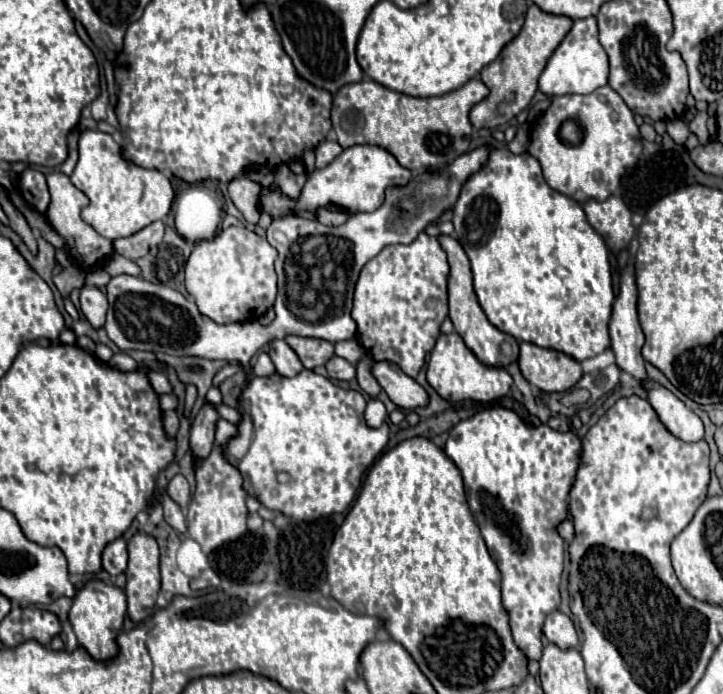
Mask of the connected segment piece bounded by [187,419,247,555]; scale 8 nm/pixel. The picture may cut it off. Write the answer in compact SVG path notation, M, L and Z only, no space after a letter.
M217 419L215 423L215 449L213 455L209 455L209 459L205 459L205 463L201 463L201 467L197 467L195 477L197 477L197 491L189 503L189 511L187 511L187 533L191 539L195 539L201 547L203 553L209 555L211 551L215 551L217 547L237 541L245 531L247 531L247 507L245 507L245 497L247 493L243 491L241 483L241 475L239 471L227 463L227 459L221 455L221 447L225 445L225 439L231 439L235 435L235 425L225 421L225 419Z

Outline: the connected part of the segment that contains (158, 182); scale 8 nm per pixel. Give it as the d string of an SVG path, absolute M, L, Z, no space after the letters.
M97 129L93 131L83 131L79 137L79 161L71 173L71 183L81 189L87 197L89 197L89 205L81 211L81 219L91 225L101 237L105 239L121 239L121 237L129 237L137 231L141 231L143 227L151 225L153 221L165 219L171 203L173 203L173 187L169 183L169 179L157 171L157 169L143 169L137 167L135 163L129 163L125 159L121 159L121 149L119 145L113 141L111 135L101 133Z

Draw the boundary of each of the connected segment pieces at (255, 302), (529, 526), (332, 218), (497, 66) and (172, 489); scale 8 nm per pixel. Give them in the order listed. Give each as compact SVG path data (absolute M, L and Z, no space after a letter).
M245 227L221 229L213 239L195 245L185 265L185 287L199 311L215 323L255 321L273 307L277 295L277 275L273 263L277 251L265 237Z
M491 407L491 409L483 409L483 411L476 412L473 417L459 421L451 431L449 431L449 439L445 443L445 453L455 461L455 465L459 467L461 475L463 475L463 483L465 483L465 495L467 495L467 503L469 509L481 529L481 535L487 543L487 549L493 557L493 561L497 563L499 571L501 571L501 593L503 593L503 607L509 615L509 625L511 625L511 633L513 633L513 641L515 645L525 653L527 659L541 659L541 635L543 635L543 621L549 613L557 611L559 603L561 603L561 595L559 595L559 583L561 583L561 573L563 573L563 559L565 559L565 541L561 539L561 535L557 533L559 523L563 523L569 517L569 509L567 509L567 497L569 491L573 487L573 481L577 477L577 469L581 465L581 437L573 431L567 433L559 433L553 431L549 425L541 423L541 425L529 425L525 423L515 411L505 409L505 407Z
M319 209L319 223L323 225L331 225L337 227L341 223L347 221L347 213L343 211L329 211L329 209Z
M537 5L529 7L519 35L515 35L513 41L509 41L503 47L499 57L481 71L481 81L489 87L491 93L489 93L489 97L485 97L481 103L477 103L471 109L469 119L477 129L483 129L483 127L493 129L493 127L505 125L507 121L517 117L517 113L521 113L531 103L531 99L537 91L539 75L543 73L551 53L557 49L557 45L569 33L571 25L573 25L573 21L565 15L545 13Z
M175 475L175 477L169 481L169 485L167 485L167 495L169 495L175 503L179 503L181 507L187 507L189 499L191 499L187 479L185 479L183 475Z

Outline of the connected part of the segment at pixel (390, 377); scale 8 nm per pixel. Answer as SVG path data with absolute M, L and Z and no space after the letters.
M373 361L371 373L379 381L379 385L387 391L389 399L395 405L399 405L399 407L403 407L407 411L413 411L415 407L425 407L427 405L429 397L427 397L425 389L415 379L405 375L397 367L397 363Z

